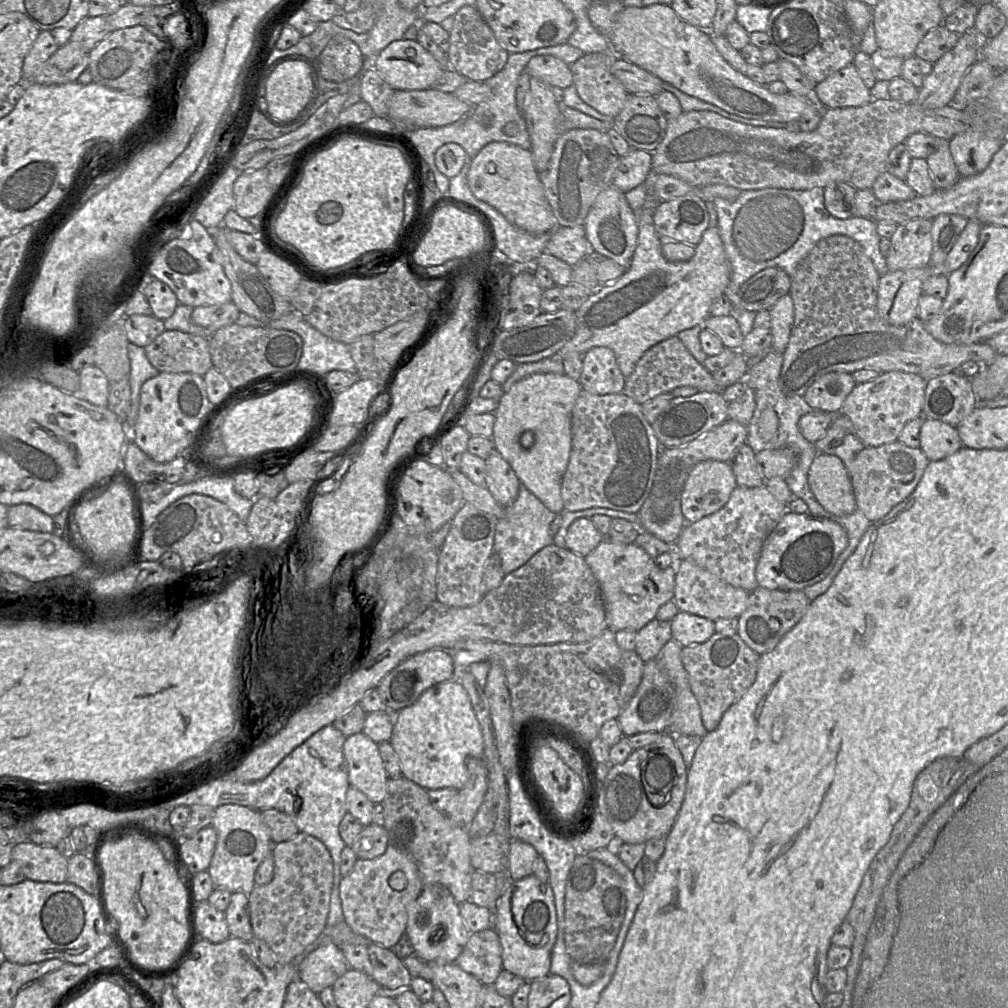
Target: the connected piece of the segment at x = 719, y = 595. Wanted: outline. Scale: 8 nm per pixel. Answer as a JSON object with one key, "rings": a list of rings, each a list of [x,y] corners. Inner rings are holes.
{"rings":[[[681,560],[675,579],[674,598],[680,611],[708,618],[712,621],[723,618],[738,618],[748,605],[749,592],[722,580],[696,563]]]}

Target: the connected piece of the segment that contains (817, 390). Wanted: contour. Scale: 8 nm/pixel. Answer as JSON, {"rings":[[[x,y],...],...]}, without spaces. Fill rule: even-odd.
{"rings":[[[830,372],[819,377],[807,389],[803,398],[813,410],[838,414],[856,384],[851,373]]]}

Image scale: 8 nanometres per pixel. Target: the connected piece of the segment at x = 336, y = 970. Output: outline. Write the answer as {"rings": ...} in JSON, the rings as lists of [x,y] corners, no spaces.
{"rings":[[[334,943],[320,945],[303,958],[298,967],[298,978],[304,982],[310,990],[319,994],[324,988],[332,987],[335,981],[350,969],[345,956]]]}

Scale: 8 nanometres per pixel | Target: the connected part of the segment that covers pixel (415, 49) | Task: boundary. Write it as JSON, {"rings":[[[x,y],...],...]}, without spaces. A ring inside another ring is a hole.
{"rings":[[[416,40],[393,41],[374,59],[373,68],[394,91],[430,89],[445,70]]]}

